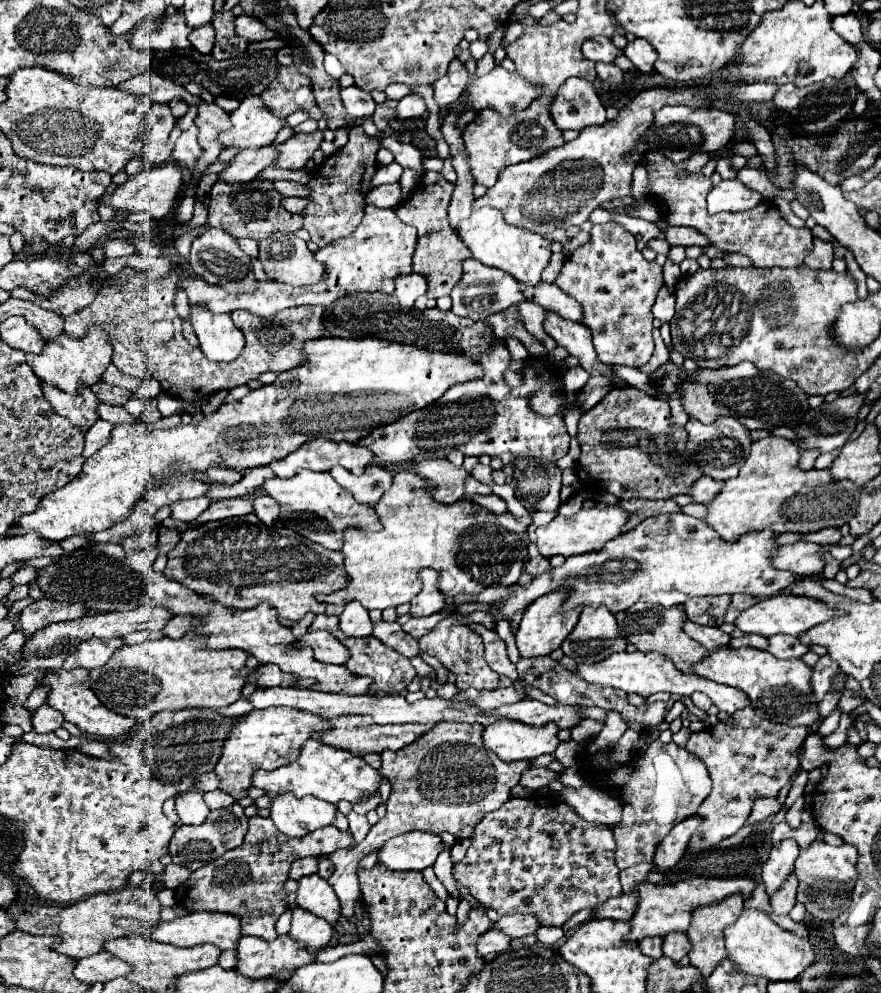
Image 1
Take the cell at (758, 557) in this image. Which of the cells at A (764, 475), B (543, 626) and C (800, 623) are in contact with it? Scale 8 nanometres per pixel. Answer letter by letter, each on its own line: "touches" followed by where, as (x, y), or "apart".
A: touches (739, 536)
B: touches (563, 602)
C: touches (770, 595)

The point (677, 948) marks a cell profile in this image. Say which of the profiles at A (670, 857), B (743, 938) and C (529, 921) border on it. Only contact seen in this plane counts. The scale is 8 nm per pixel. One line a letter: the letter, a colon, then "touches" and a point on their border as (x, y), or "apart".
A: apart
B: apart
C: apart

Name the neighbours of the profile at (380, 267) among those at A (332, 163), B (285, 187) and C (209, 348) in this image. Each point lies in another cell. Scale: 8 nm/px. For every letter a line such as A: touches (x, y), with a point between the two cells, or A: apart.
A: touches (347, 236)
B: apart
C: touches (210, 308)

